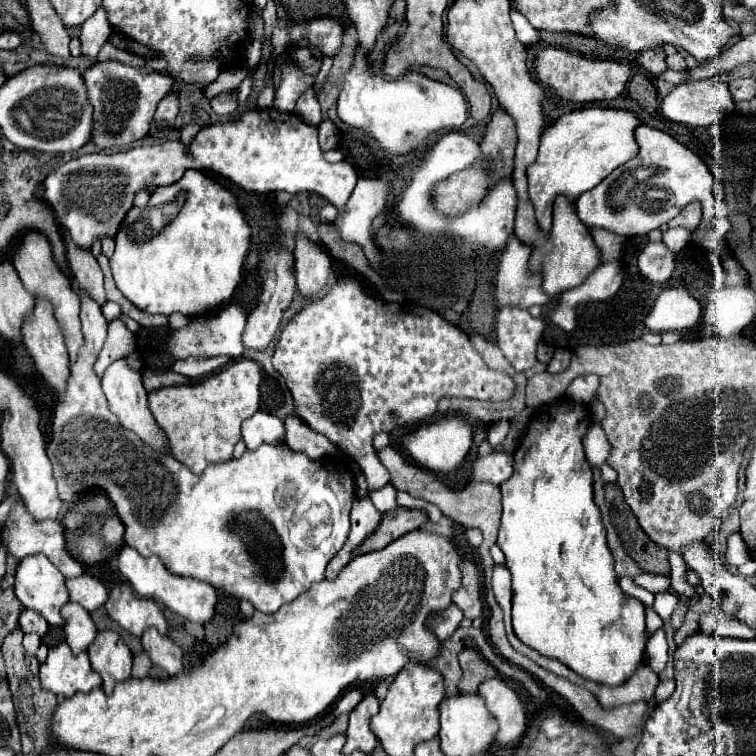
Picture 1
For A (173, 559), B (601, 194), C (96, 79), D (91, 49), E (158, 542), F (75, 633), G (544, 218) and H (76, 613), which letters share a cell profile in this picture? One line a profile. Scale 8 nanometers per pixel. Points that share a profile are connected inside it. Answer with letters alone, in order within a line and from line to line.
A E
B
C
D
F H
G

